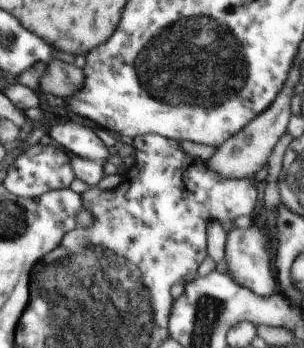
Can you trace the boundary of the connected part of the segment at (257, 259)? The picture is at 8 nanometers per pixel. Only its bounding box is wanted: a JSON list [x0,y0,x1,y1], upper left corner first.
[225,218,275,296]

